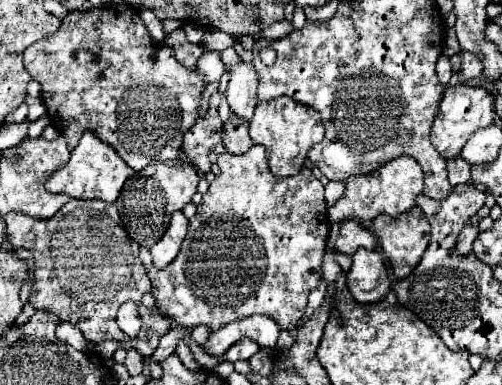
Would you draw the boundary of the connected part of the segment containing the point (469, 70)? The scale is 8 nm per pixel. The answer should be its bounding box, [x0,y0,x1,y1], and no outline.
[461,51,483,79]

